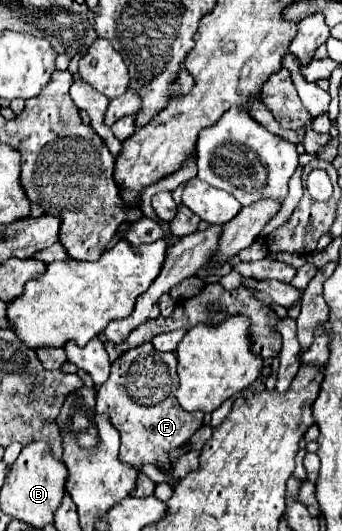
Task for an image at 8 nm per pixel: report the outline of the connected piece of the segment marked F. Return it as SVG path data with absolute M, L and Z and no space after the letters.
M146 342L144 346L136 346L122 356L118 356L112 362L112 372L110 378L96 388L96 414L108 414L112 426L120 432L122 436L122 446L120 446L120 460L124 464L134 466L140 470L144 464L154 464L158 470L170 468L170 450L184 446L192 434L202 426L202 412L186 412L182 406L176 402L174 390L178 388L178 374L176 374L176 354L174 352L158 352L152 342Z

